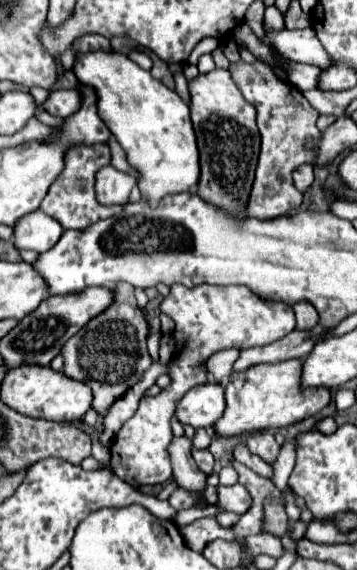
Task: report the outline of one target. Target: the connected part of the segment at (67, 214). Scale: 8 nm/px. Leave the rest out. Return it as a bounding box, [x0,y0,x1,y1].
[40,144,120,230]

